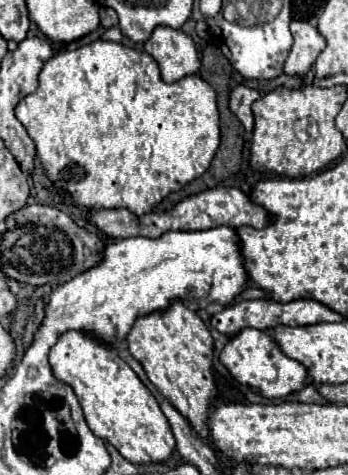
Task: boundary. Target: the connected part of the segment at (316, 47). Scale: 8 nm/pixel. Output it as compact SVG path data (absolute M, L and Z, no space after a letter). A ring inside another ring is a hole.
M293 20L291 22L293 46L289 50L289 58L285 60L283 72L289 76L303 76L311 70L315 58L325 48L325 38L313 28L309 22Z

